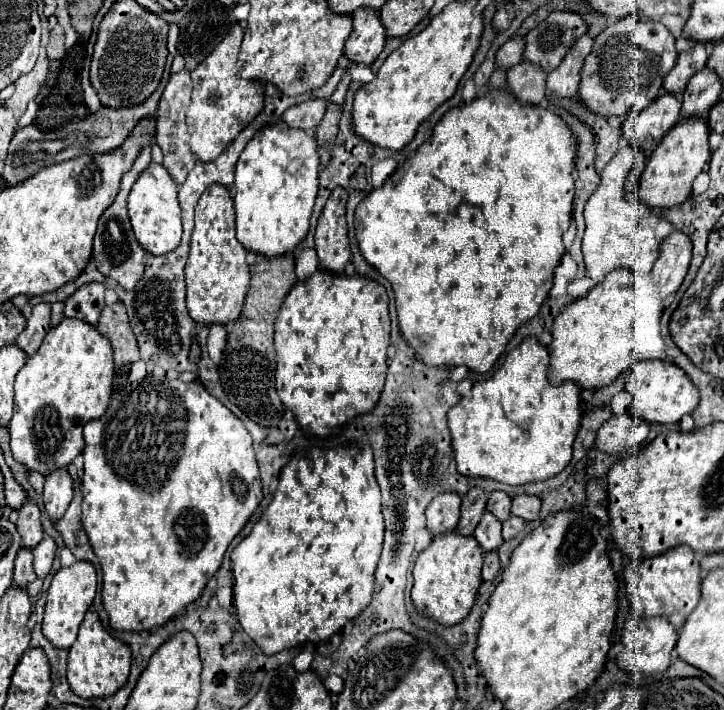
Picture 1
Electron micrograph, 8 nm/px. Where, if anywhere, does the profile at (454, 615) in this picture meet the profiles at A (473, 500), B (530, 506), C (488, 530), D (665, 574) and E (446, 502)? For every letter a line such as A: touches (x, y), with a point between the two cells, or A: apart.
A: touches (463, 534)
B: apart
C: touches (479, 544)
D: apart
E: touches (445, 533)

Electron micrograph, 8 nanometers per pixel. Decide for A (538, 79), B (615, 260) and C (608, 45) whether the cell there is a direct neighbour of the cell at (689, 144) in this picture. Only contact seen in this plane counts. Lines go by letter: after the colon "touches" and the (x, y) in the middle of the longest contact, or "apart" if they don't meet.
A: apart
B: touches (646, 204)
C: apart

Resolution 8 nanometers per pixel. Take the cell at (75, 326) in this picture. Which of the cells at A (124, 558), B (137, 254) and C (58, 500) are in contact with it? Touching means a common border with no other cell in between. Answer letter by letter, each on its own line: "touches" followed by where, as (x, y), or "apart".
A: touches (92, 420)
B: apart
C: touches (55, 470)

